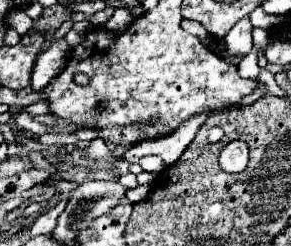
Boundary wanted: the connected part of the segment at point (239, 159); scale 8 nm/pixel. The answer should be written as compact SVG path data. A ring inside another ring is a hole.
M232 140L228 142L222 152L220 152L220 168L224 172L236 174L242 172L248 164L248 146L242 140Z

